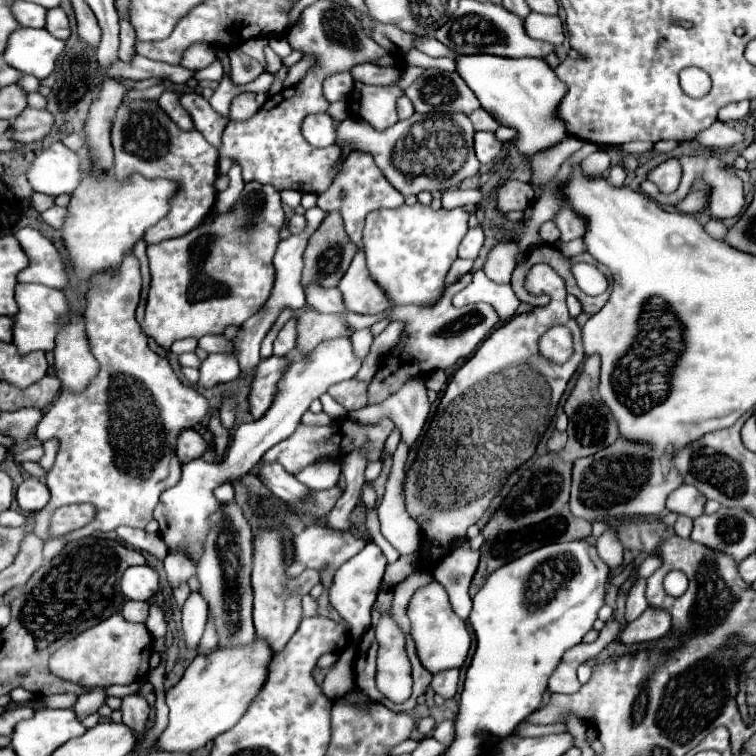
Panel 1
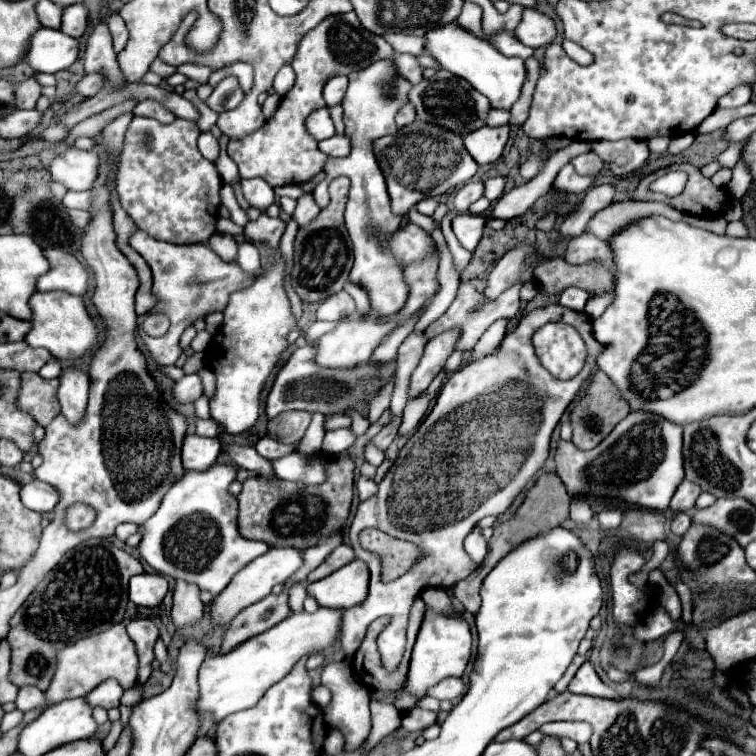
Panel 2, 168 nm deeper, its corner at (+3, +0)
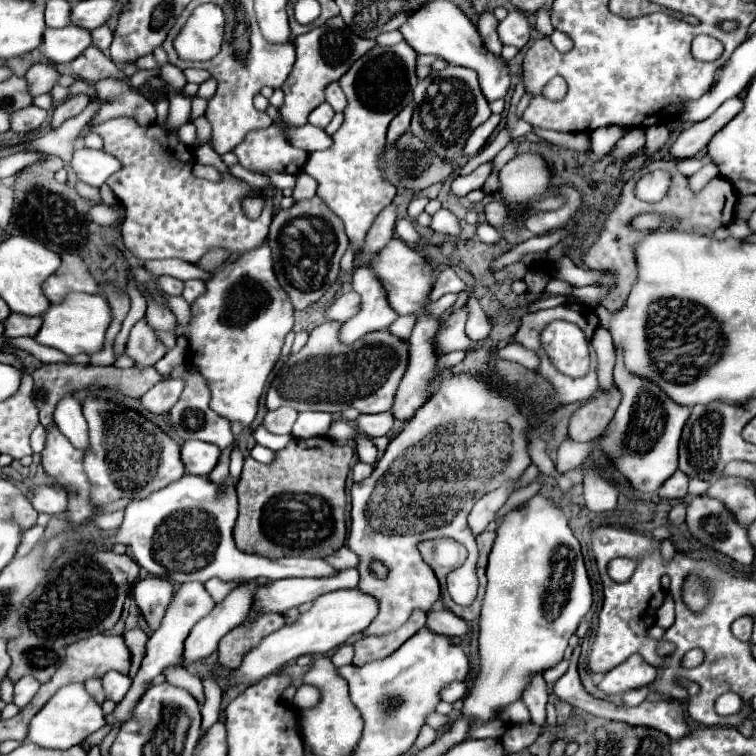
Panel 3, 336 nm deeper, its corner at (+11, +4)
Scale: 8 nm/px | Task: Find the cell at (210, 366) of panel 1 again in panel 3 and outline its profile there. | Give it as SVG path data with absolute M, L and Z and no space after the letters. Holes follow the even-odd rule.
M166 378L166 382L158 382L152 390L142 396L142 404L146 410L156 414L166 414L180 398L184 390L184 378Z

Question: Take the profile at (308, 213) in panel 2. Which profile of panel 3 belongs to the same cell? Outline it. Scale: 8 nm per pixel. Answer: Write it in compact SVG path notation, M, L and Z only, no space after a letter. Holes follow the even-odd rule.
M300 172L292 198L294 198L296 202L300 202L300 200L308 200L308 198L312 198L314 194L316 194L316 182L314 182L314 178L308 176L308 174L304 174L304 172Z

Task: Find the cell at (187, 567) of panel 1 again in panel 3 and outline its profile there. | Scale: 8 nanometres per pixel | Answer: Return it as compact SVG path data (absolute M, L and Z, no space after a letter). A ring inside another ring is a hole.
M188 582L188 584L182 584L182 586L176 590L176 594L174 594L174 598L172 598L172 602L170 602L166 614L164 614L164 620L162 620L160 628L158 628L158 630L150 636L150 640L148 640L148 652L146 652L146 656L144 656L144 660L142 660L142 666L140 666L136 678L132 680L132 686L130 686L128 694L116 704L114 712L106 718L110 724L114 724L116 720L118 720L118 722L126 722L126 718L128 718L130 712L132 712L132 706L136 706L136 702L140 700L140 696L144 694L144 690L150 686L150 682L152 682L166 666L172 666L172 664L176 666L176 662L182 662L184 641L188 638L192 626L194 626L204 614L208 614L208 610L212 610L214 604L216 604L216 602L210 598L210 594L204 590L204 586L202 586L200 582Z

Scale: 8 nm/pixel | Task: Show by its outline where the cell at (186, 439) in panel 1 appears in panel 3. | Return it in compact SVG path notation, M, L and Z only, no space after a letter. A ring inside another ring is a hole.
M186 440L182 444L182 462L186 466L186 472L206 476L212 472L220 456L220 448L212 446L208 442L200 440Z

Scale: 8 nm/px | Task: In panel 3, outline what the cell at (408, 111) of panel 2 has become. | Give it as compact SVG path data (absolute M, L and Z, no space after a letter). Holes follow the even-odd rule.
M406 106L404 110L398 112L398 116L388 126L388 142L394 142L400 134L404 134L408 130L410 118L412 118L412 108L410 106Z

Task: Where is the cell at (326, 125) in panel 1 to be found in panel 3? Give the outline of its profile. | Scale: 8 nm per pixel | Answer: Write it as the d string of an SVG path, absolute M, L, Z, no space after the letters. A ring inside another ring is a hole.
M324 102L324 104L320 104L318 108L314 108L314 110L310 112L310 116L308 116L308 124L318 126L318 128L326 128L326 126L330 124L332 116L334 116L334 110Z

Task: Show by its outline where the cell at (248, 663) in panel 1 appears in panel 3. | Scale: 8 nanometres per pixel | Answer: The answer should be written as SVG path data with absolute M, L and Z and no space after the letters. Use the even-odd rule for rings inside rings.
M356 588L354 590L336 590L332 594L324 594L324 596L316 598L312 608L308 612L300 614L296 622L286 624L280 630L264 636L258 646L250 648L244 654L240 666L226 676L226 686L236 688L236 686L242 686L242 684L258 682L264 676L270 676L276 670L280 670L290 660L294 660L298 656L304 656L304 654L330 652L330 650L338 648L340 644L344 644L350 636L360 634L372 622L376 612L378 612L376 600L372 596L360 594Z

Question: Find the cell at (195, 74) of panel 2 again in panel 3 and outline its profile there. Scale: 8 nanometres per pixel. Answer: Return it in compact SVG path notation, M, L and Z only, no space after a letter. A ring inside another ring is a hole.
M188 68L184 70L184 76L188 82L194 82L194 84L202 84L204 80L210 78L210 74L206 70L198 70L198 68Z

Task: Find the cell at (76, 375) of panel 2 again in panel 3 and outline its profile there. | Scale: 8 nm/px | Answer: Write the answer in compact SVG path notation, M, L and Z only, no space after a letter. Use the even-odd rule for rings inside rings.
M68 394L64 396L56 410L54 410L54 422L60 428L60 432L76 446L76 448L86 448L88 446L88 426L82 416L82 406L80 402Z

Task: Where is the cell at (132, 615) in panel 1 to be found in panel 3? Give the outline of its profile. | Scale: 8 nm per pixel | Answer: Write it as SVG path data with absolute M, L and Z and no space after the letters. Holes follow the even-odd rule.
M134 628L134 630L128 630L128 632L124 634L124 640L126 640L126 646L128 646L130 654L132 654L132 668L130 668L128 676L134 678L136 672L138 672L138 668L140 668L140 662L142 662L144 654L146 654L146 642L148 642L148 636L146 636L144 630Z

